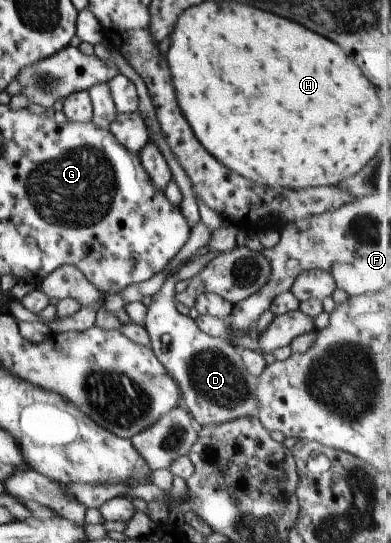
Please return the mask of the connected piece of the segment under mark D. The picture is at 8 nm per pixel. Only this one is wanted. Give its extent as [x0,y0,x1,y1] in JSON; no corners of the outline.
[144,251,257,427]

